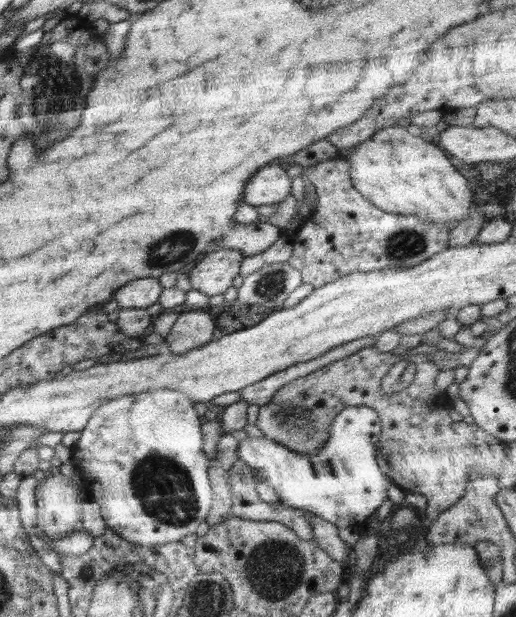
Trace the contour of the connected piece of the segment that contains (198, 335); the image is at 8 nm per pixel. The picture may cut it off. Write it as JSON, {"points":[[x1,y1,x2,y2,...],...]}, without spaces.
{"points":[[179,310,179,318,165,337,165,343,171,353,184,355,211,343,214,330,215,323,208,310]]}

